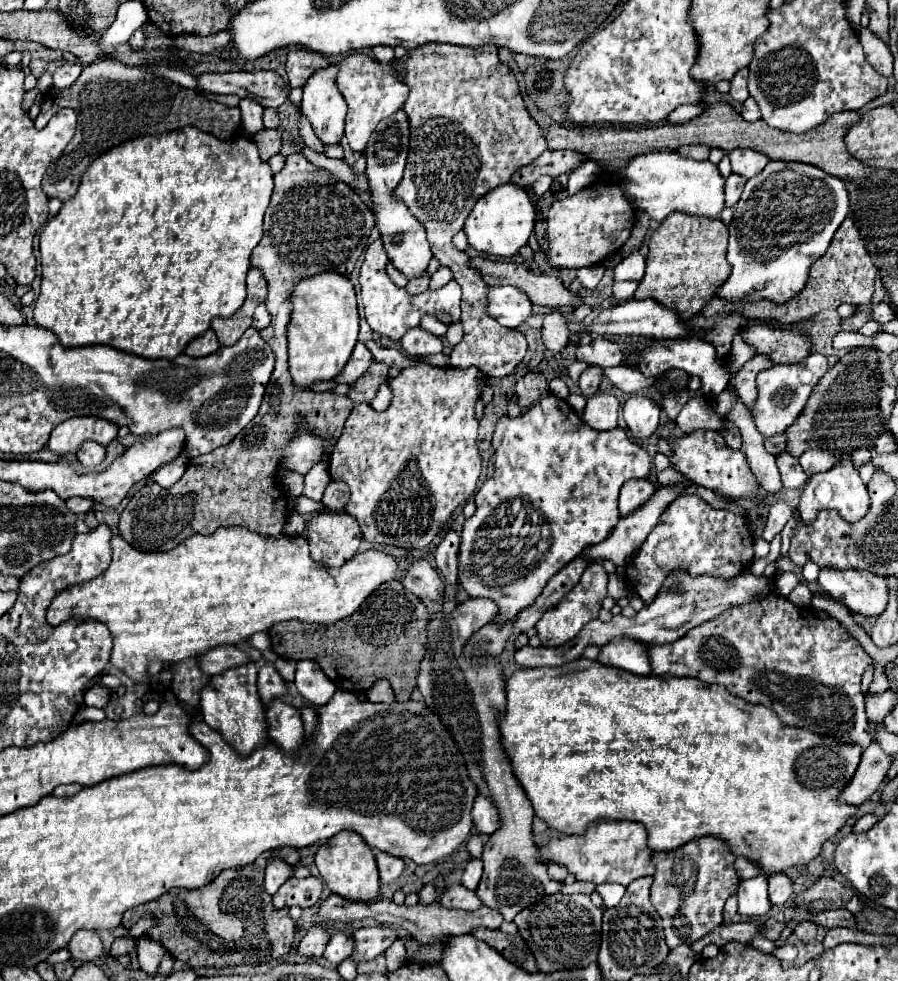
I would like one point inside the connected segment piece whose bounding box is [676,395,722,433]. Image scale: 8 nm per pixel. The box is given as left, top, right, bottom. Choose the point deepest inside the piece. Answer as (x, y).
(694, 415)

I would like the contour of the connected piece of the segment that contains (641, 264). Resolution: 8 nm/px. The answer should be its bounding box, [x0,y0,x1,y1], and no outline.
[614,251,646,281]

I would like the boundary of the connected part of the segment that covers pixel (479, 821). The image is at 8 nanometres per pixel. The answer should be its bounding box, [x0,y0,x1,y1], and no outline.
[472,795,502,835]

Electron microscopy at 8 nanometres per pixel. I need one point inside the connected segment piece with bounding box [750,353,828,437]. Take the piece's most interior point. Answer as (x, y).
(783, 390)

